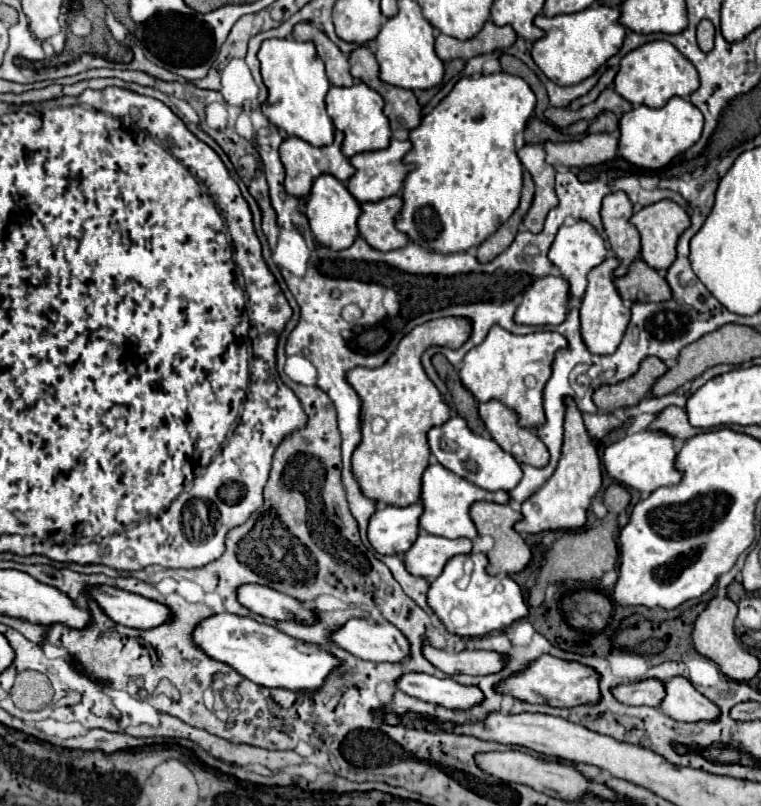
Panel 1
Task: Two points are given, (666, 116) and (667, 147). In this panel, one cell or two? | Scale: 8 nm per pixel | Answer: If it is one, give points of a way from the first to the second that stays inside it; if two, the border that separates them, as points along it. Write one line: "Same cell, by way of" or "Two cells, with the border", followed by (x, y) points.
Same cell, by way of (666, 132)

